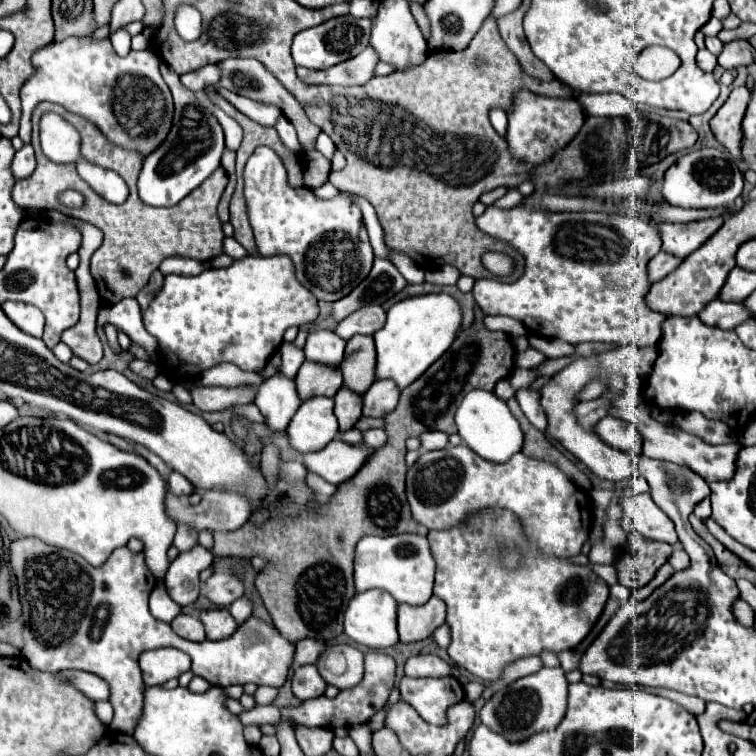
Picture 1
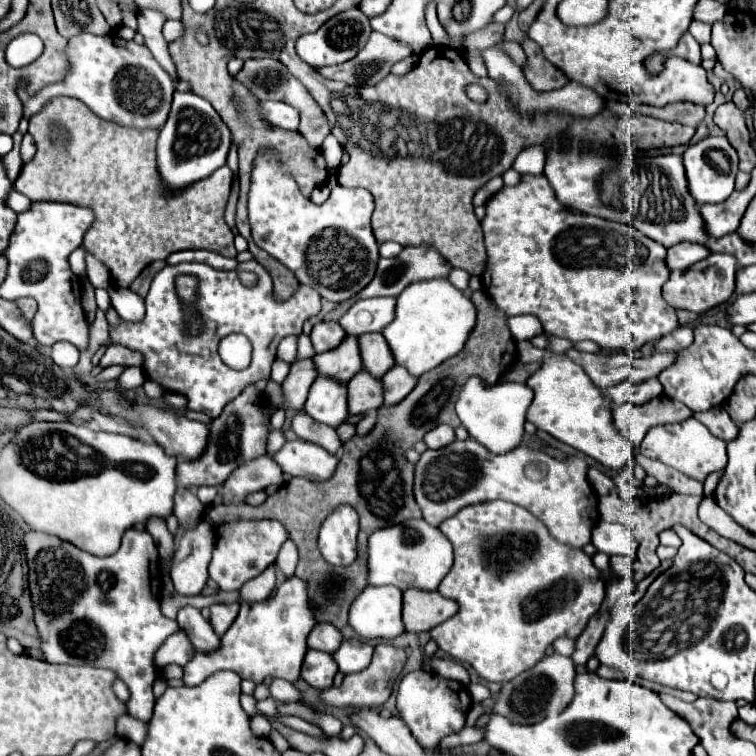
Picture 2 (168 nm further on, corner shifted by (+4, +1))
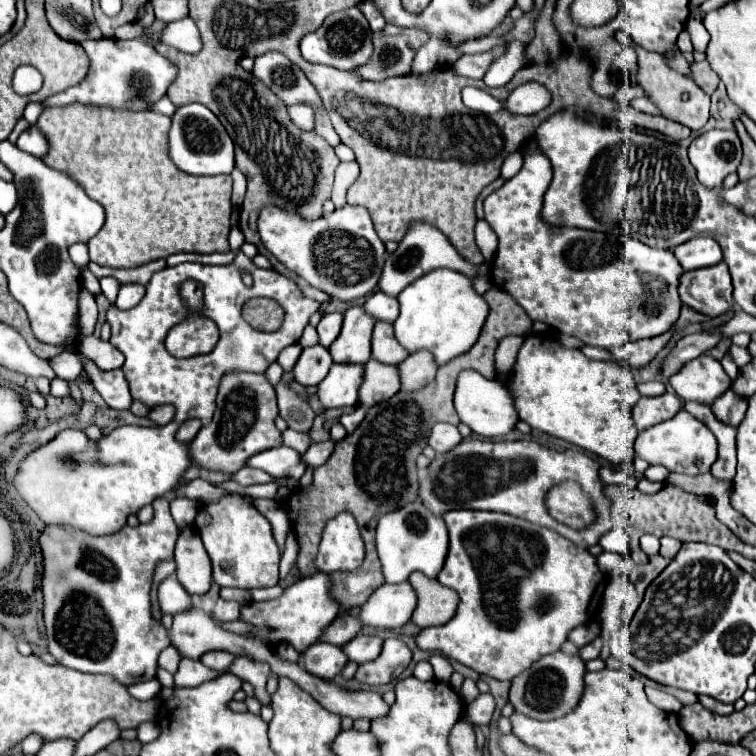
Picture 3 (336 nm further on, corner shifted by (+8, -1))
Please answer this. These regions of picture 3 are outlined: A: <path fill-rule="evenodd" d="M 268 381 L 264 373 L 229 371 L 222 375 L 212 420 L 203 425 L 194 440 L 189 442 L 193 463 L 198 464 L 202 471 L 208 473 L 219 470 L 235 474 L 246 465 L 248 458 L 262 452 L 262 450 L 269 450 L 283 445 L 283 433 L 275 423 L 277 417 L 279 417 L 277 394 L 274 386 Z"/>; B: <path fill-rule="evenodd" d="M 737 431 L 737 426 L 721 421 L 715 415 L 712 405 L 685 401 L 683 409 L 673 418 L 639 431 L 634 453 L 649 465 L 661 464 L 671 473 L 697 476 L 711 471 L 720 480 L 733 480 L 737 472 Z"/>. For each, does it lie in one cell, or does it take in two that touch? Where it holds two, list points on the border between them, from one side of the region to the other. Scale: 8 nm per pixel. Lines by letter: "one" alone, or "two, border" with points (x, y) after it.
A: one
B: two, border (683, 409), (686, 409), (699, 419), (716, 440), (716, 456), (711, 464), (711, 470)

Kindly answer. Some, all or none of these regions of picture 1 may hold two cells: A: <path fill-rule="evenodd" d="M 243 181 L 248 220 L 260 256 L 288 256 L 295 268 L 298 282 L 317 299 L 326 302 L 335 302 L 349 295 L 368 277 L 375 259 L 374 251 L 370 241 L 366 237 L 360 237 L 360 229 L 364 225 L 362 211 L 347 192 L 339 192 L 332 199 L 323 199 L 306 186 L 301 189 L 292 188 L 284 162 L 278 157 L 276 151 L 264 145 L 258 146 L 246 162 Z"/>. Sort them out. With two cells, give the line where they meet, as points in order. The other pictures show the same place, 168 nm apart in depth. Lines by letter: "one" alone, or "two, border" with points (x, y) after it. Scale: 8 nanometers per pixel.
A: one

